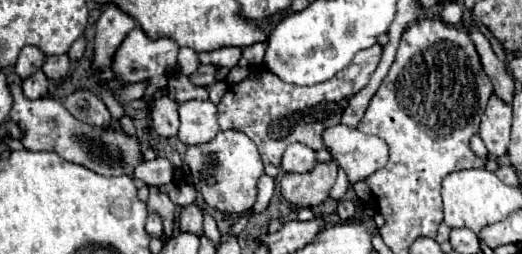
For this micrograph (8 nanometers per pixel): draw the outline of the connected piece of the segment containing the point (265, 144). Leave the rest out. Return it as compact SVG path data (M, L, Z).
M374 44L368 50L360 50L350 66L338 72L338 76L314 86L286 84L266 68L256 70L246 80L230 86L222 96L218 102L218 124L222 130L234 128L248 134L258 146L264 164L280 166L282 154L292 142L302 142L312 150L322 150L326 148L322 142L322 132L340 122L340 116L348 106L348 98L368 84L372 72L380 62L380 56L380 44Z

